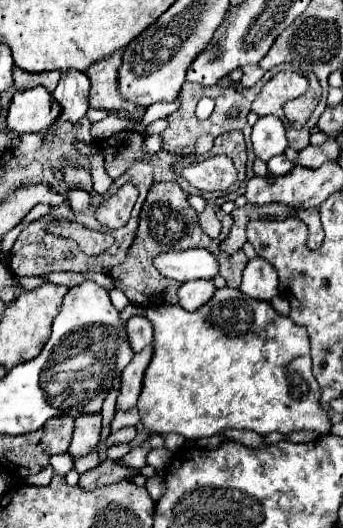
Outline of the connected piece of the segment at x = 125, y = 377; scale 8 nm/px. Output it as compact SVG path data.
M149 345L141 353L137 353L131 365L127 365L127 369L121 373L121 389L115 405L117 411L127 411L137 405L137 399L141 393L141 379L151 361L151 355L153 355L153 347Z

